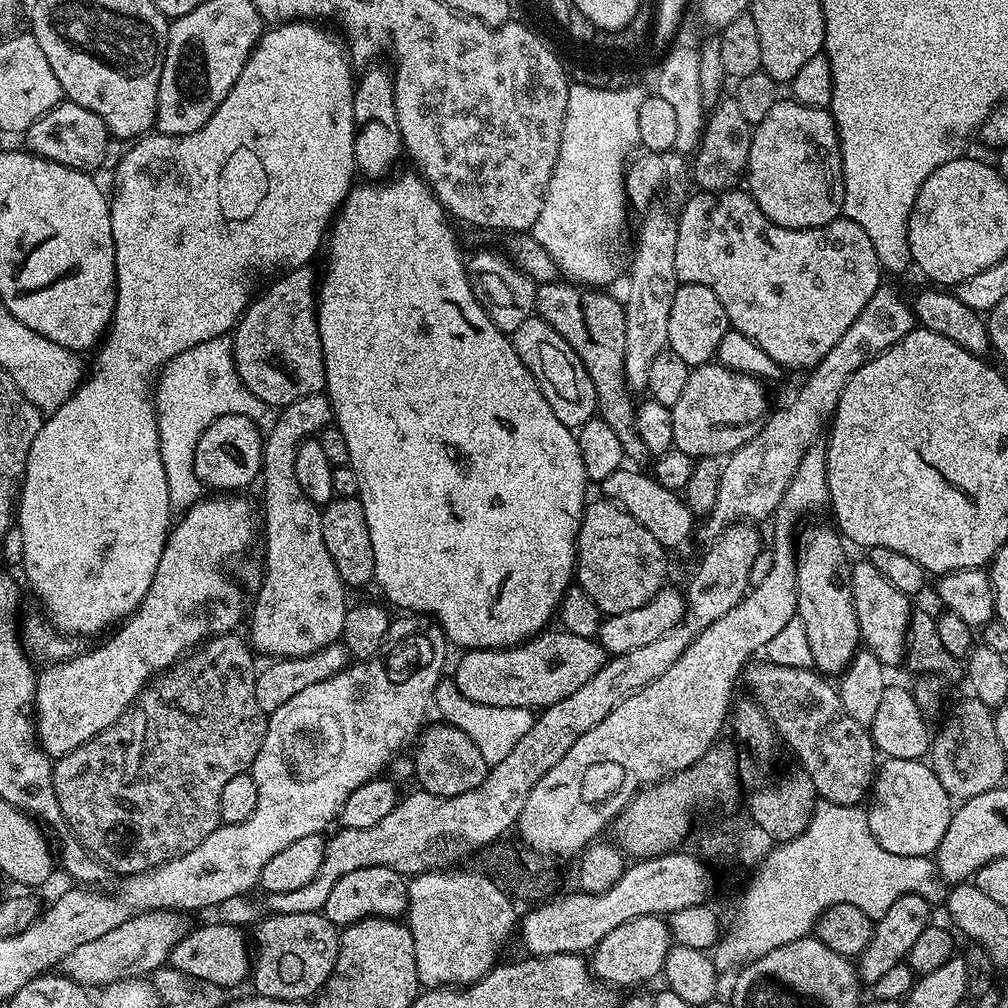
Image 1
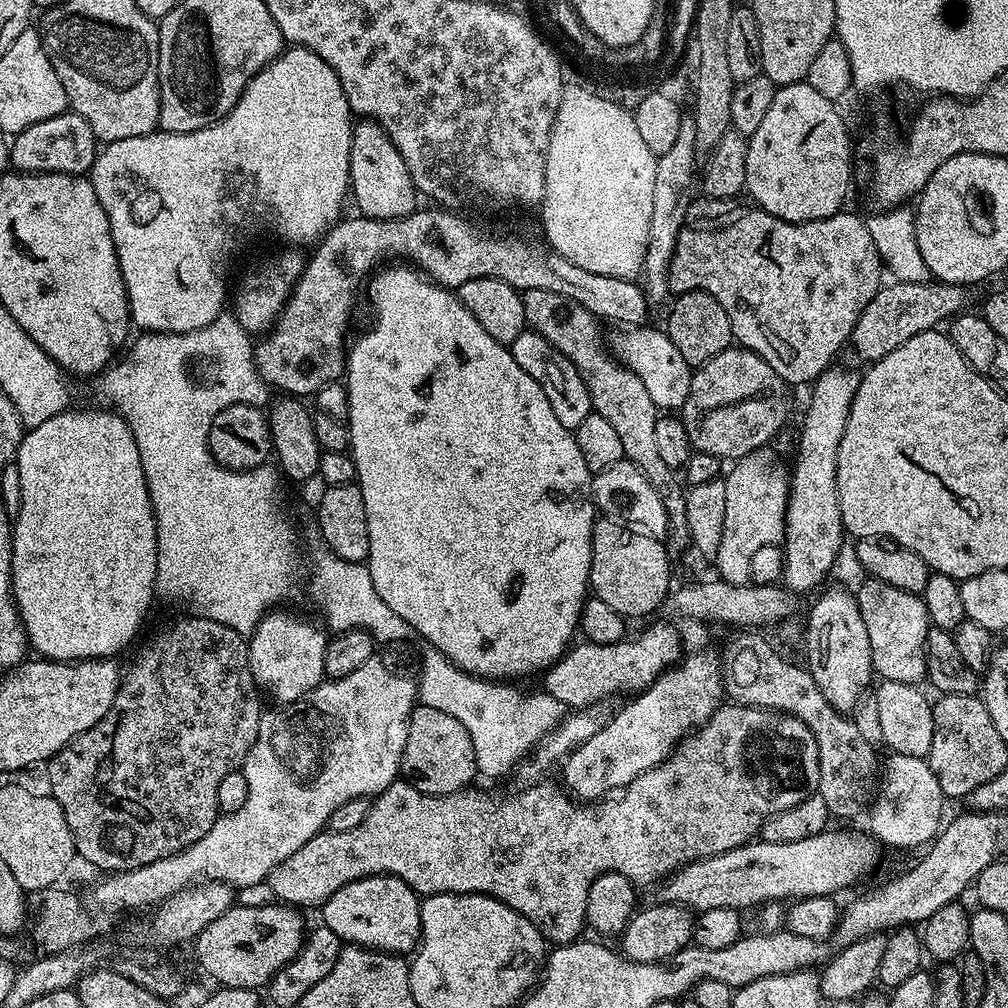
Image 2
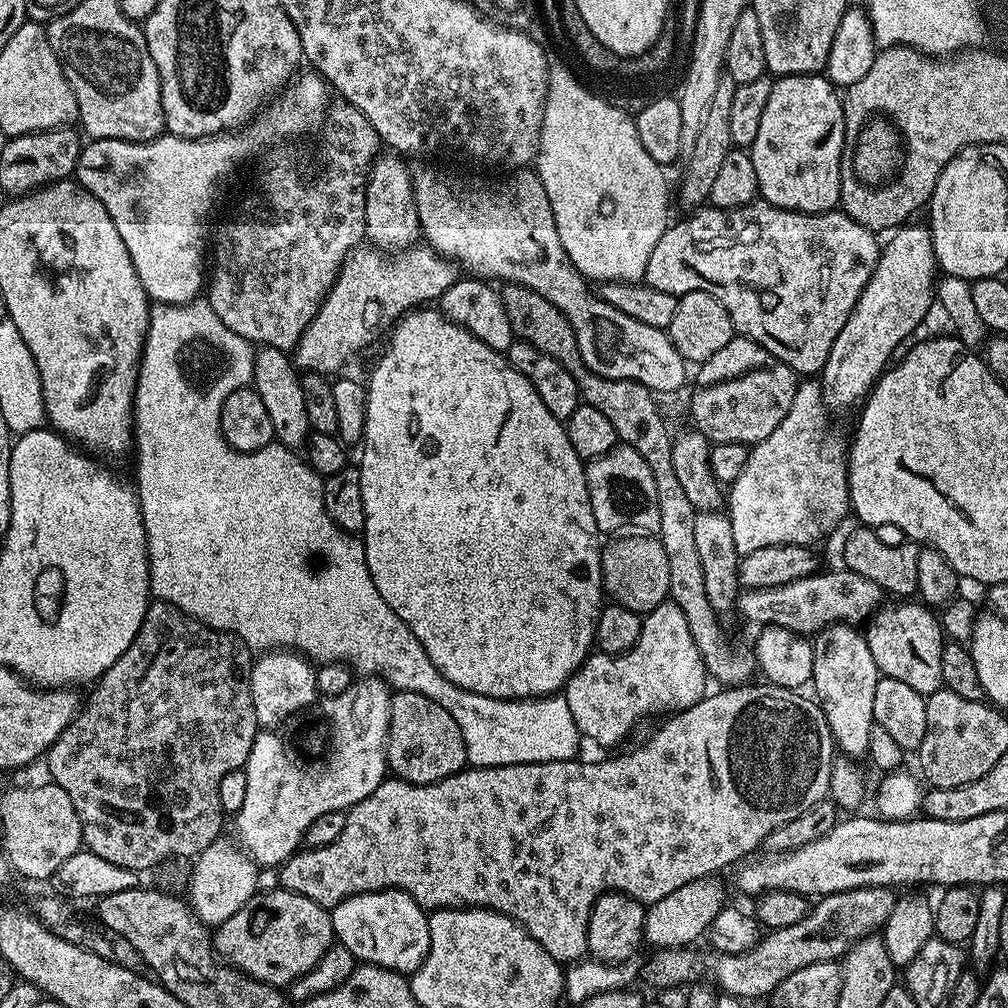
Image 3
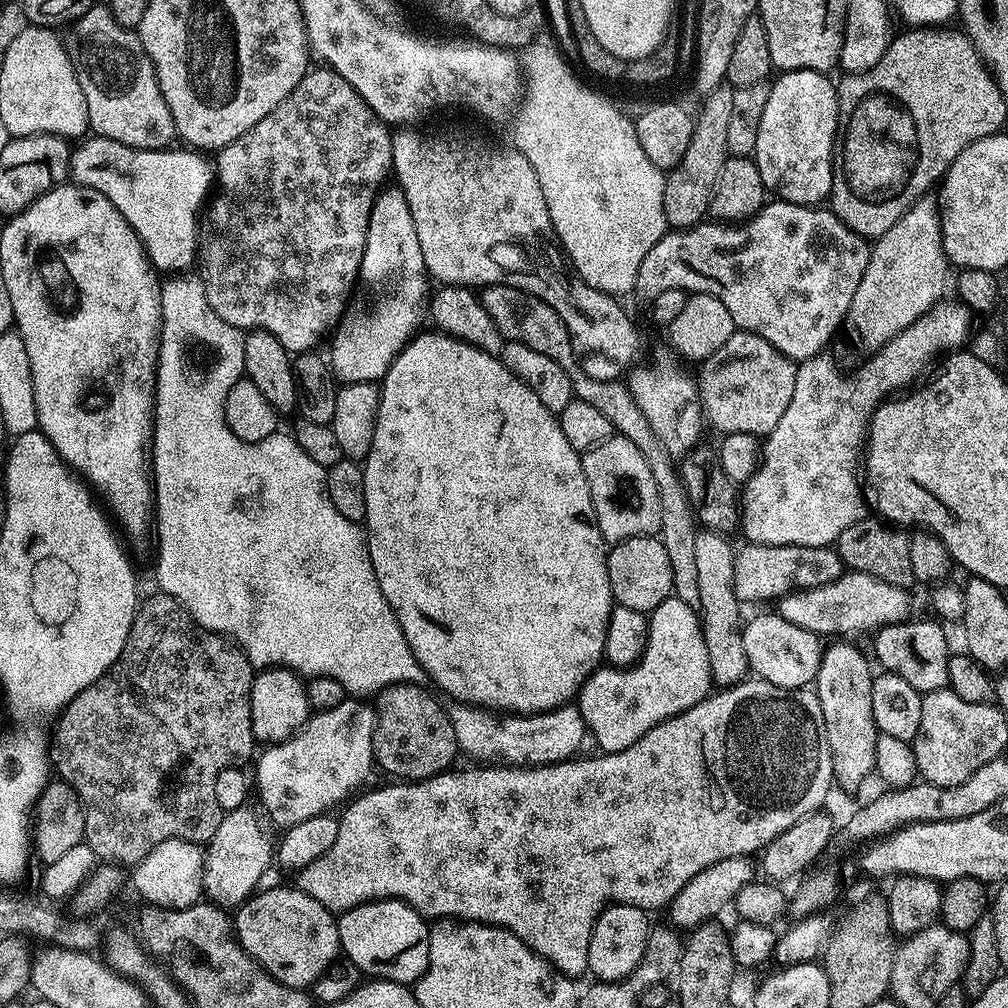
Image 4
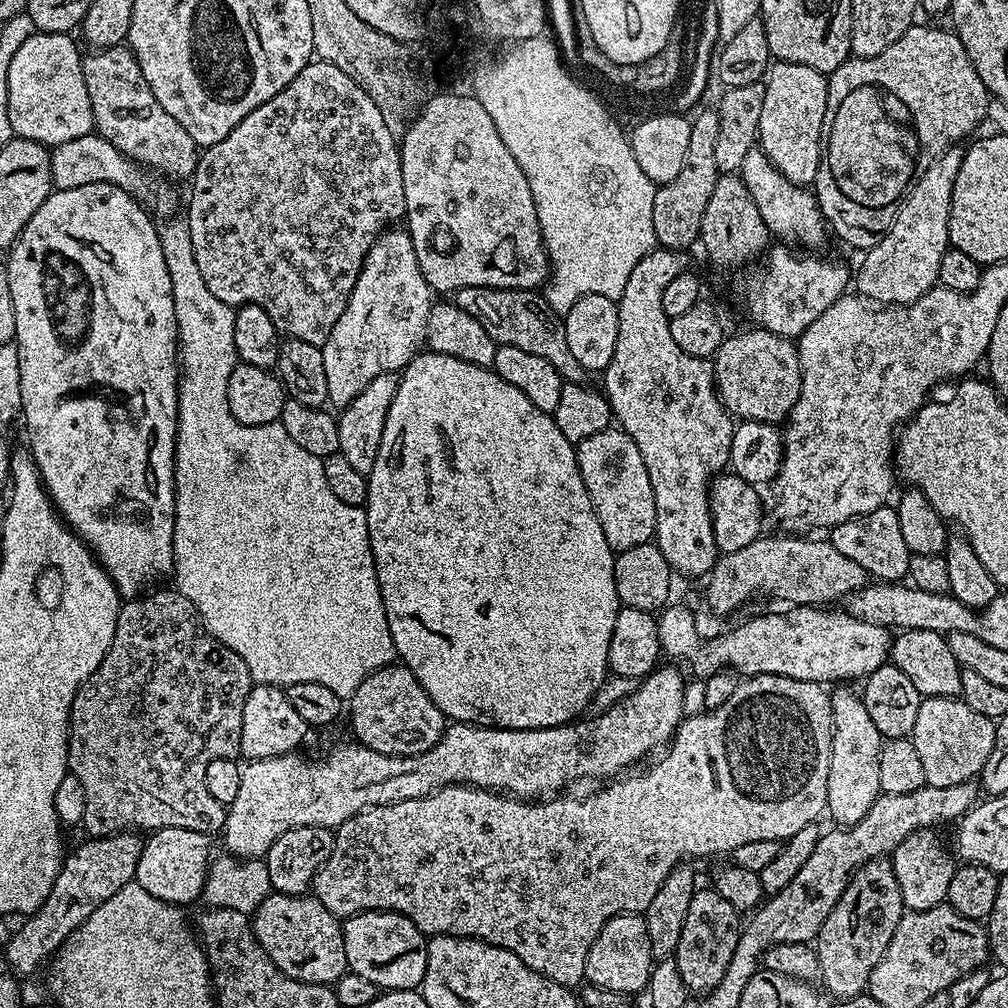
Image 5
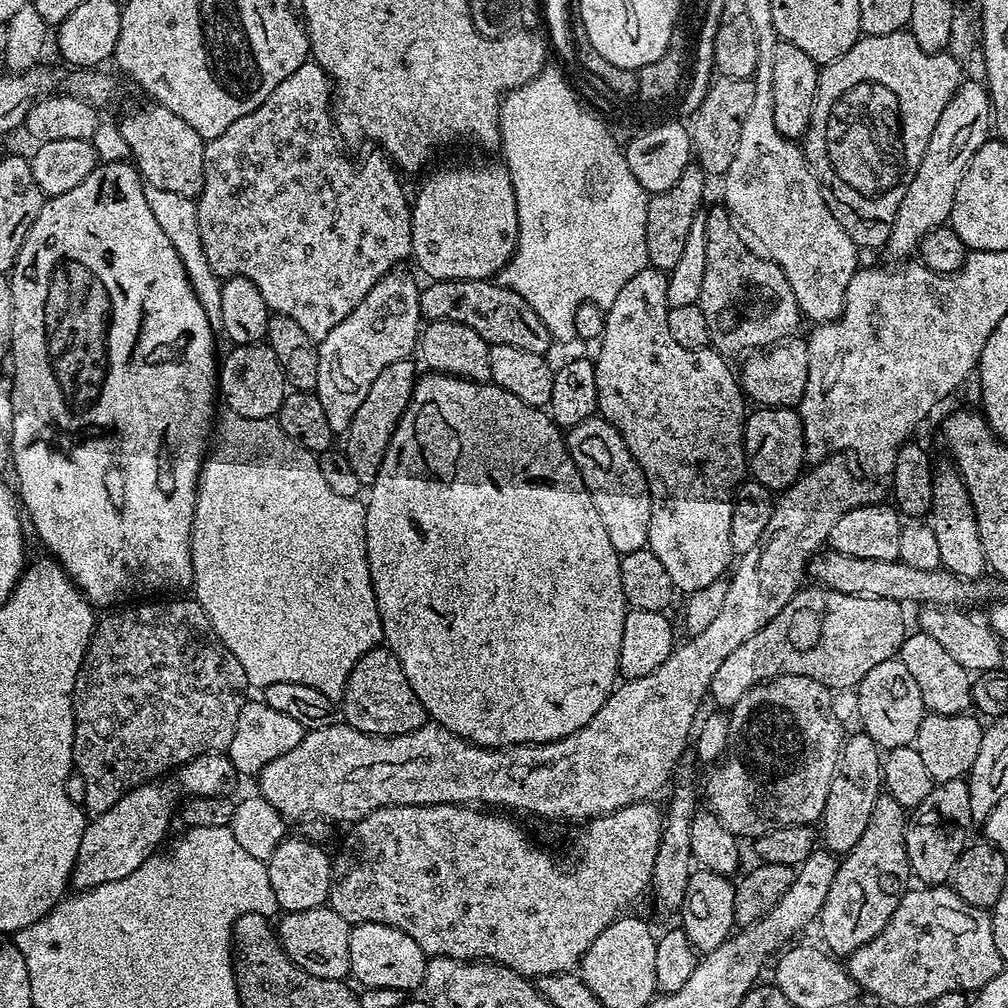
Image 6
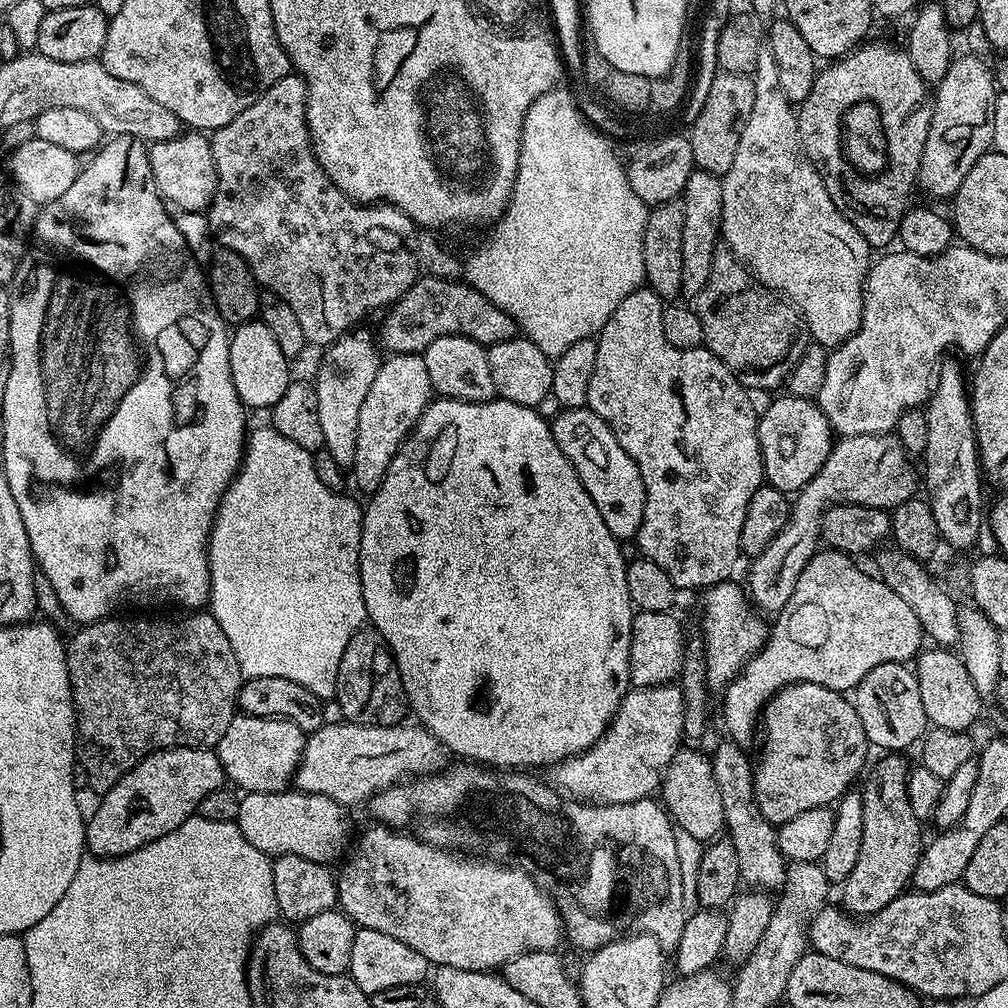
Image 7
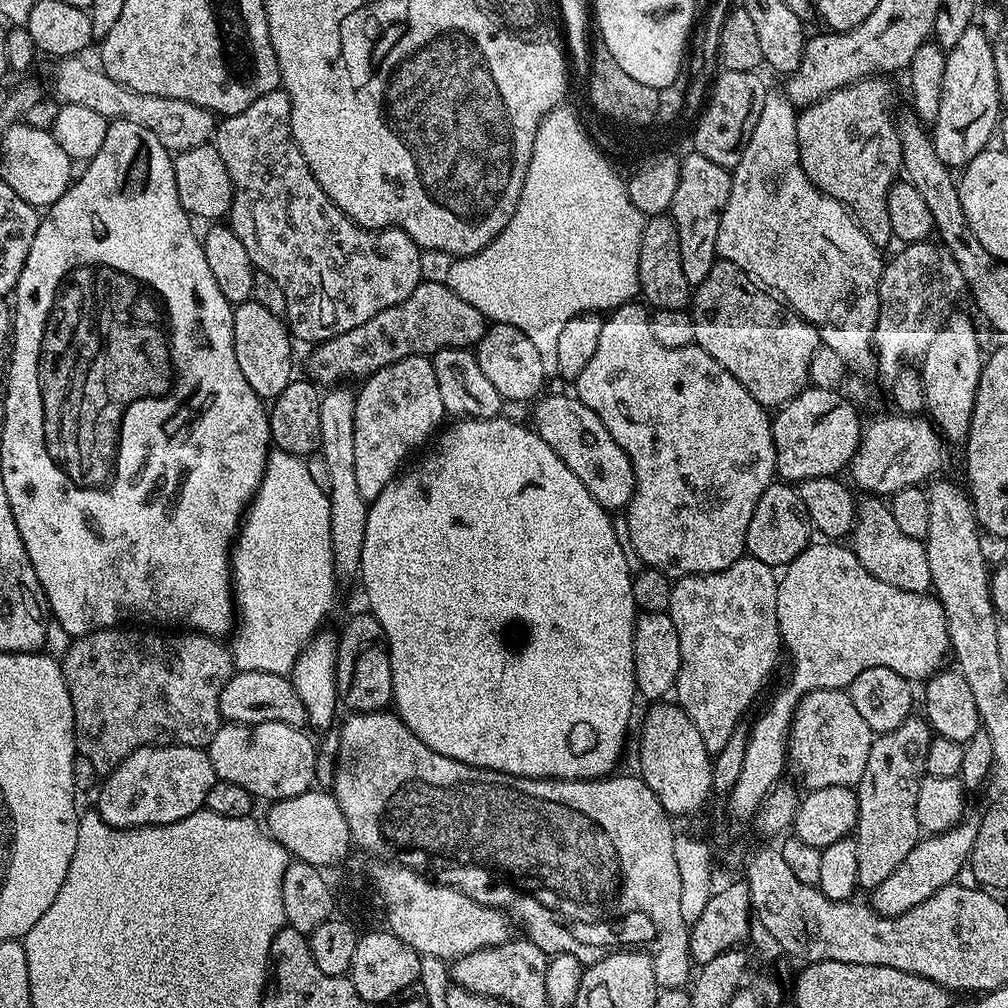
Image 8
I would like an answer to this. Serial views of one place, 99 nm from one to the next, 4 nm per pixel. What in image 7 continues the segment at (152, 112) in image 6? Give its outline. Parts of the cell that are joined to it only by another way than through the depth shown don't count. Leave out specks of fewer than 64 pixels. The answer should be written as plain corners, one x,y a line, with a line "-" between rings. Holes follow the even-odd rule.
184,130
166,142
152,144
148,150
150,168
160,195
177,211
207,213
218,190
218,170
214,166
212,141
199,130

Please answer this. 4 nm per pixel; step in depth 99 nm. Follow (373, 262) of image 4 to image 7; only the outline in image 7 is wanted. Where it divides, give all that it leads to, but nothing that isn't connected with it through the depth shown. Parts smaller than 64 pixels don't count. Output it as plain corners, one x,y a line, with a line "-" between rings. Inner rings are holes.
353,330
339,336
333,344
327,345
324,361
316,372
314,383
318,394
318,419
322,425
324,447
330,450
334,462
345,470
351,469
354,462
354,450
358,446
358,410
362,410
362,402
370,385
374,382
374,374
378,374
382,363
382,352
377,341
368,332

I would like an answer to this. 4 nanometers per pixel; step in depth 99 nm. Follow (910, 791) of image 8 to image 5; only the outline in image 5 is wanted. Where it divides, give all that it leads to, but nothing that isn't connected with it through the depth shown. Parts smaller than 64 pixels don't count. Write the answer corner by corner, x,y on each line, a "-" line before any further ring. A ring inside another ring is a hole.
891,859
868,860
852,873
842,898
838,898
826,922
822,922
822,930
814,941
814,951
820,967
819,979
824,980
824,988
833,996
833,1001
853,1000
867,989
870,974
874,966
878,966
882,954
886,954
886,946
890,946
890,938
894,938
894,930
898,930
898,922
905,911

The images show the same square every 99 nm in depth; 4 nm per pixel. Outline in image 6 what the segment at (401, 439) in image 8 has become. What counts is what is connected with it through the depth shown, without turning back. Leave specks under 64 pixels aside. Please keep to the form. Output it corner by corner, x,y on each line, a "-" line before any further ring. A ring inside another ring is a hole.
411,359
399,360
386,366
378,378
374,378
366,398
358,410
354,410
354,422
350,422
343,437
342,450
350,458
350,466
362,486
371,486
378,474
378,466
382,466
382,458
386,454
386,446
412,401
412,391
418,379
417,365

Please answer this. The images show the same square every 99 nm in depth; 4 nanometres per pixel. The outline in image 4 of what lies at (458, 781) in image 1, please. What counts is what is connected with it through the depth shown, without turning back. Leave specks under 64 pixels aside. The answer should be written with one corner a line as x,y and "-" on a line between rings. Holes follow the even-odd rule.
391,684
383,688
374,700
376,725
372,734
373,761
392,775
389,777
404,782
429,780
451,769
452,759
458,756
448,708
440,705
426,689
418,684

